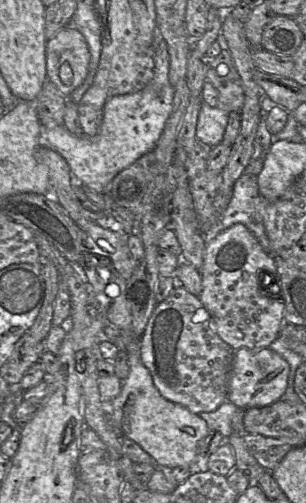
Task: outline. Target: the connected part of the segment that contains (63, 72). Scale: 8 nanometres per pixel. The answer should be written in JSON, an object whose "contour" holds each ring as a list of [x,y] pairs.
{"contour":[[[65,27],[46,44],[46,73],[65,96],[85,80],[90,63],[90,51],[85,37],[75,28]]]}

